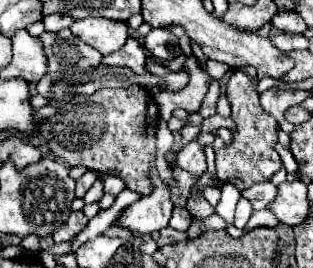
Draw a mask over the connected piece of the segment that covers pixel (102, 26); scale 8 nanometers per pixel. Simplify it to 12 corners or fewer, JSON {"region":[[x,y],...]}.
{"region":[[85,17],[69,29],[103,55],[119,51],[127,23]]}

